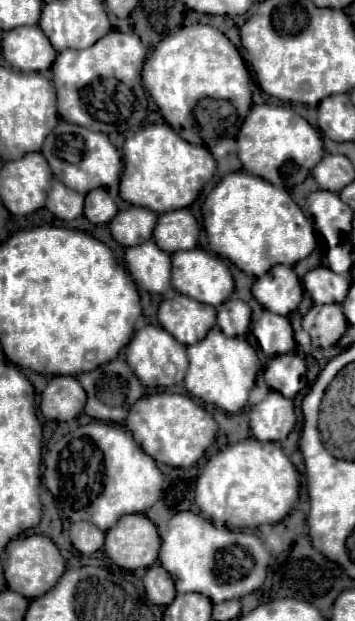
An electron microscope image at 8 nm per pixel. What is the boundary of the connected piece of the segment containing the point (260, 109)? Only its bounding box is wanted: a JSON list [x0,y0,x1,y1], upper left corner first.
[237,103,323,188]

